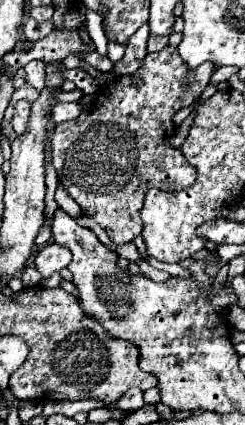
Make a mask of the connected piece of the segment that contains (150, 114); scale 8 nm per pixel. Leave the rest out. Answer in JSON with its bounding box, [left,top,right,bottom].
[51,46,213,244]

